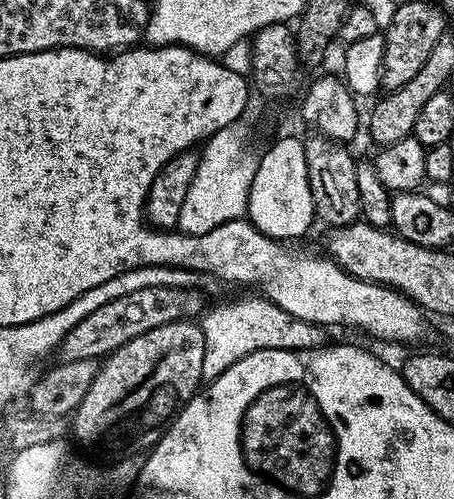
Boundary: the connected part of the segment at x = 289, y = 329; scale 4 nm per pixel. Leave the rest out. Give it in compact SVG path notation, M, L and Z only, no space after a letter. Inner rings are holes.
M260 294L249 296L246 300L233 300L230 304L221 304L218 308L213 308L208 312L209 309L200 321L201 328L205 331L205 353L203 354L203 374L201 375L202 381L205 382L211 382L216 376L223 374L223 370L235 366L235 362L239 362L252 352L259 350L302 352L304 348L319 348L326 343L326 329L322 325L303 322L299 318L295 318L295 314L287 314L287 310L275 306Z

